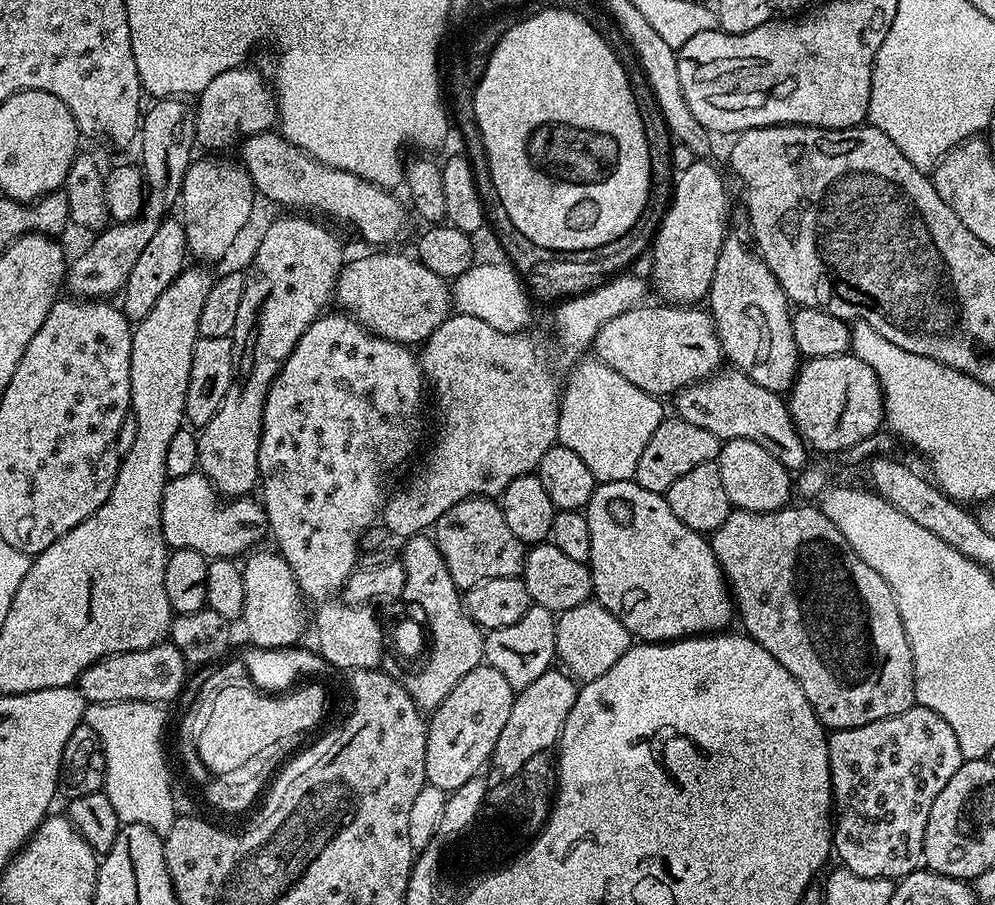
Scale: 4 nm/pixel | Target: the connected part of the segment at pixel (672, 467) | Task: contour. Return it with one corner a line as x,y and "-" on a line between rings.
665,418
661,420
658,430
654,430
650,442
646,442
642,458
638,458
635,482
651,492
667,493
668,488
674,486
674,482
682,478
682,474
690,474
694,466
713,463
719,457
721,447
722,441
714,434
710,434
710,430
694,426
694,422

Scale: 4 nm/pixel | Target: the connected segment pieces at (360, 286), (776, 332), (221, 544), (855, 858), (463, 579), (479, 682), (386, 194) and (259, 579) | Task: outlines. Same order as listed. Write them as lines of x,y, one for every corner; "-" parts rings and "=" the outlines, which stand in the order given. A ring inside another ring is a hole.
372,250
369,256
349,259
340,271
334,300
375,336
420,346
453,311
450,284
418,258
399,256
392,251
396,250
=
733,219
718,254
718,266
706,297
706,308
716,327
720,350
727,363
729,360
733,369
744,372
758,382
758,386
784,394
796,381
802,363
794,342
793,309
778,278
774,278
753,244
747,219
=
199,470
171,477
164,485
164,497
160,503
165,544
169,549
198,550
209,558
240,558
251,553
259,545
256,543
269,535
263,503
252,499
228,498
222,502
220,493
=
914,706
902,714
870,722
866,726
835,729
828,737
830,778
834,805
834,831
832,846
834,856
843,867
862,878
898,882
921,867
924,858
926,822
934,798
942,794
946,782
958,774
964,755
954,738
954,730
946,718
934,710
=
471,496
458,502
458,506
450,506
434,525
434,539
446,562
446,570
450,570
450,578
454,578
461,590
478,586
484,580
519,577
523,573
526,546
506,526
504,512
495,499
=
482,662
431,713
427,721
426,781
446,793
457,792
466,782
481,775
480,767
487,765
498,742
498,734
510,718
514,690
498,670
=
269,130
267,132
260,132
257,136
245,136
242,143
239,145
238,151
240,151
239,159
242,161
242,165
245,171
248,172
250,178
252,179
253,186
255,191
265,196
268,200
273,200
276,204
281,204
284,207
284,210
303,210
308,214
316,214
312,212
325,212
328,216
333,216
336,220
341,220
344,224
349,224
350,227
356,228
356,232
361,236
362,239
365,240
366,243
372,244
368,246
392,246
395,240
400,240
404,235
408,232
408,212
403,208
402,205
399,204
398,201
395,200
393,193
386,188
379,188
377,184
371,184
369,180
363,180
362,178
358,178
358,174
350,174
346,170
338,170
337,168
331,168
330,166
326,166
320,160
316,160
313,156
307,156
306,153
298,146
294,146
286,137
280,135
279,131
=
253,551
242,564
246,586
242,624
248,627
249,641
262,648
290,648
299,645
300,635
304,632
305,597
279,551
260,551

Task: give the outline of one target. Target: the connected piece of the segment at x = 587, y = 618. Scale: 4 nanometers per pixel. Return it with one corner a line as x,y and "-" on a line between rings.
595,599
587,600
582,606
574,606
574,610
559,613
556,622
556,654
559,663
577,681
587,682
610,670
610,666
614,666
614,662
618,662
618,658
622,658
622,654
626,654
633,643
634,638
626,626
622,626
618,617
610,614
610,610
596,603

